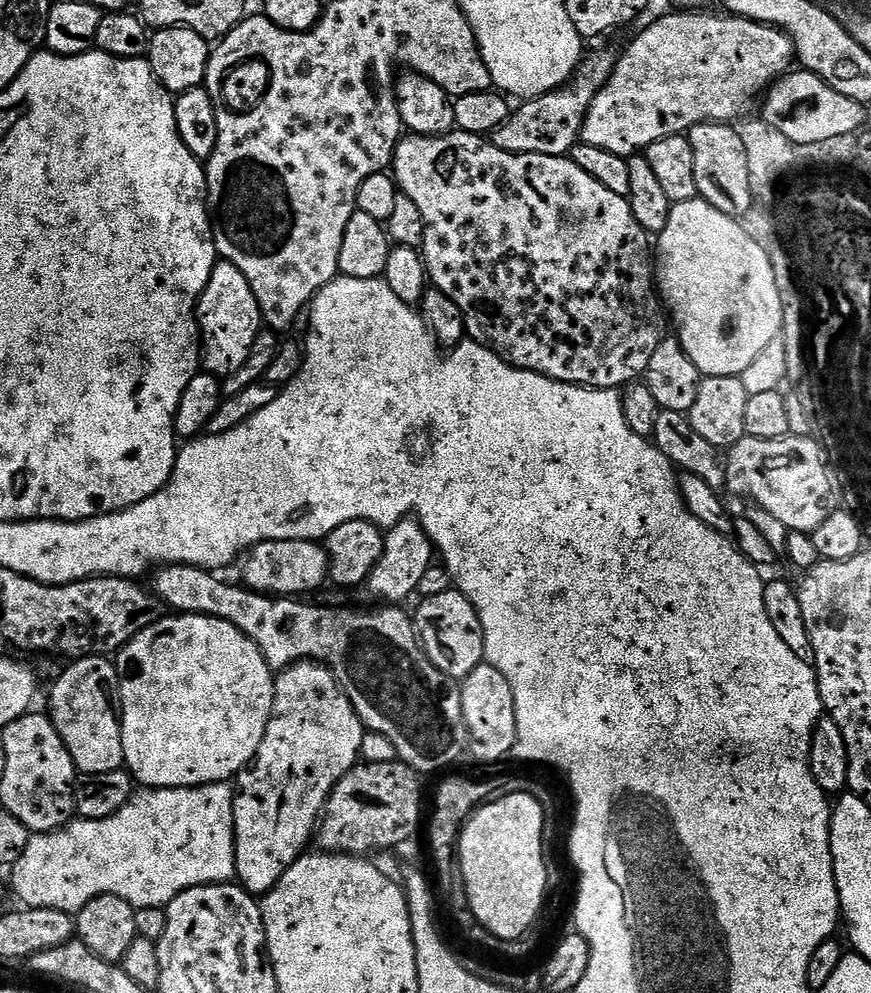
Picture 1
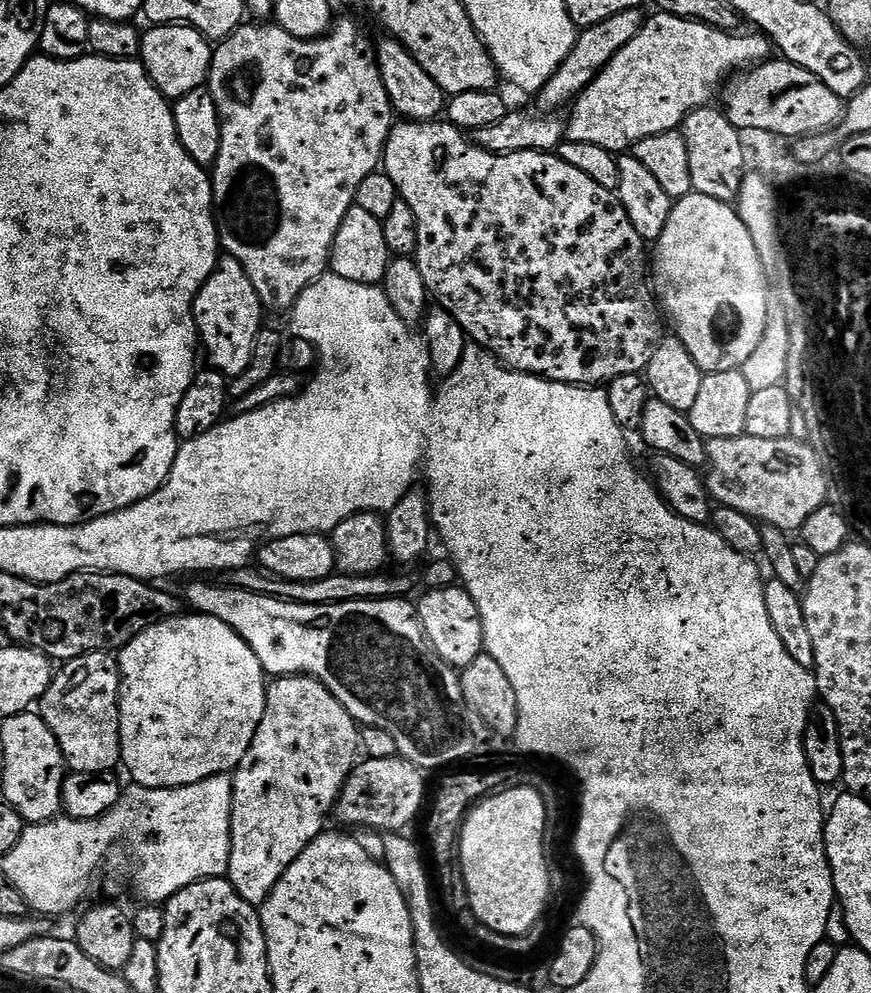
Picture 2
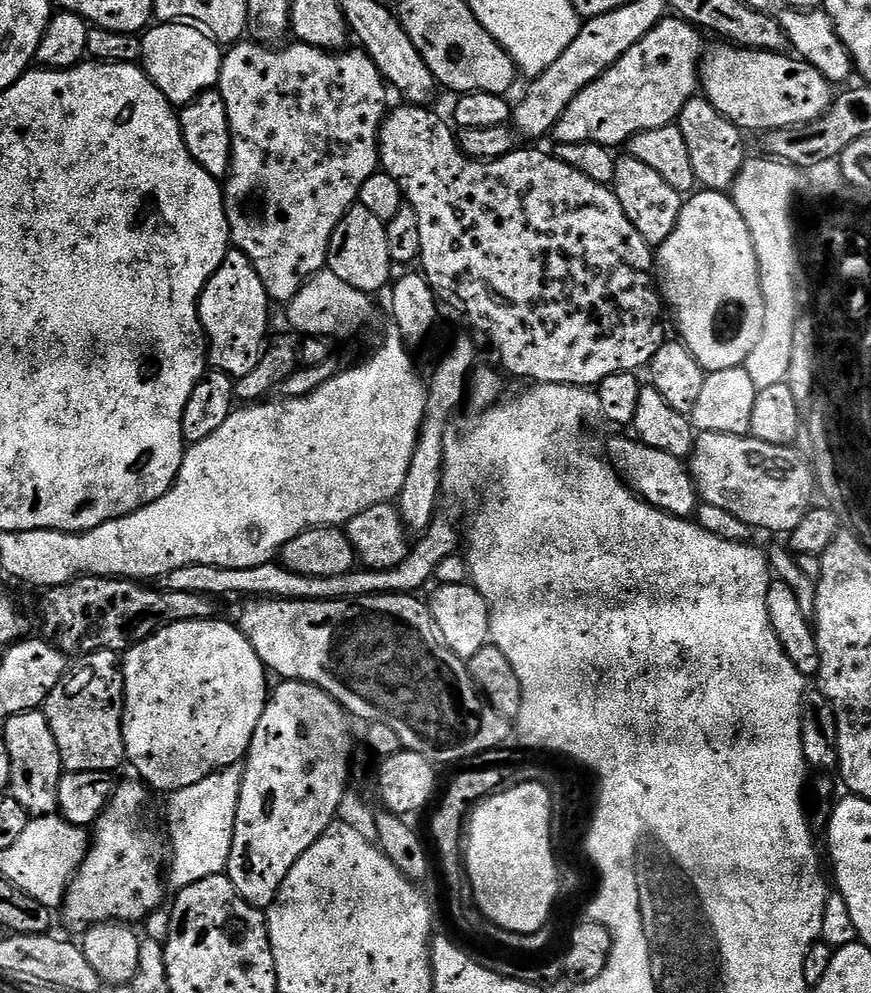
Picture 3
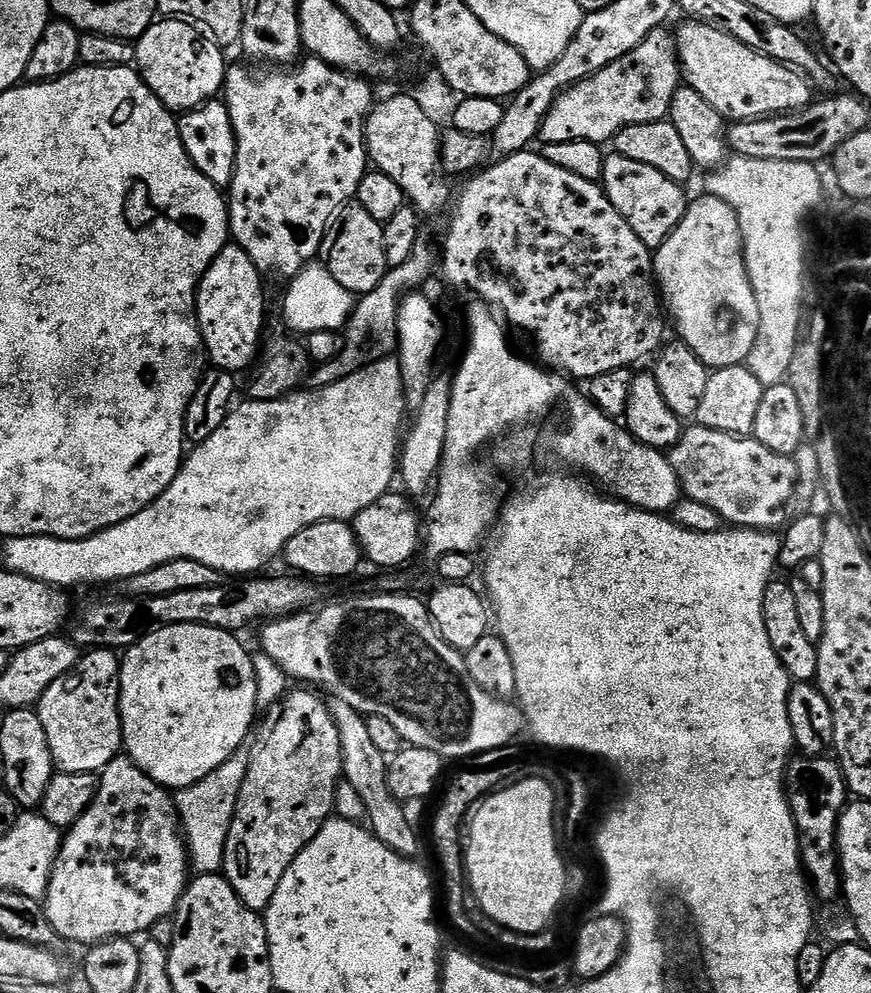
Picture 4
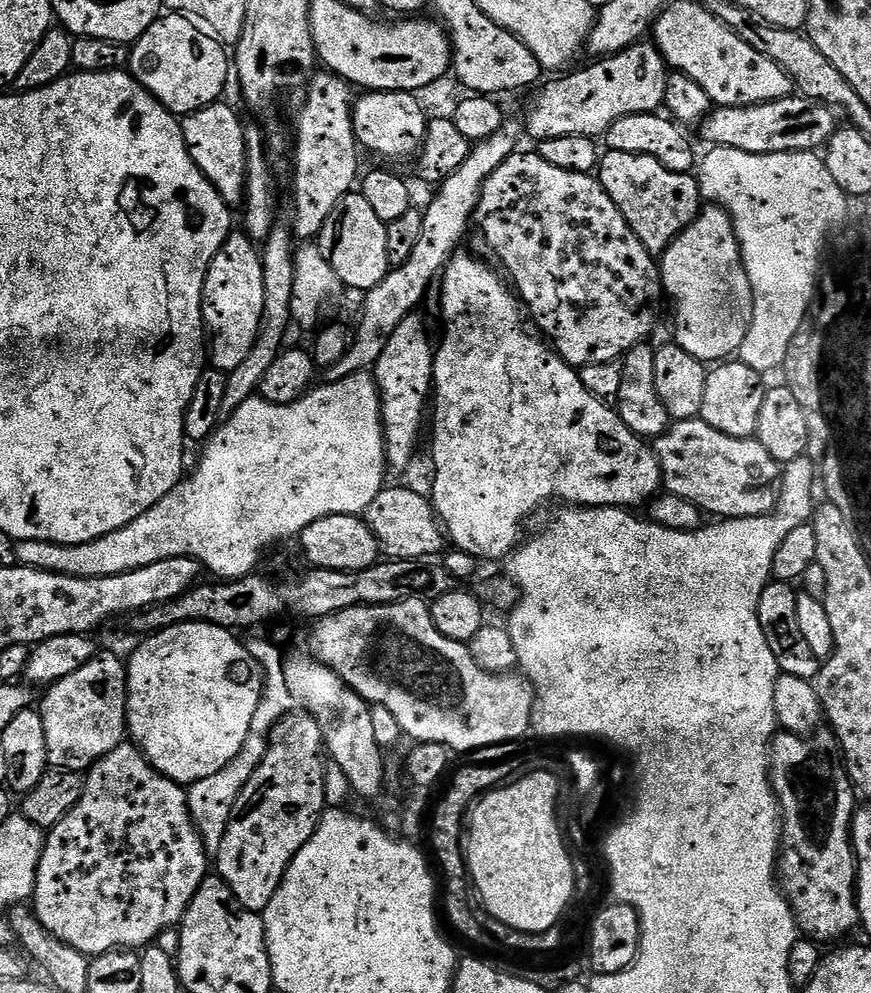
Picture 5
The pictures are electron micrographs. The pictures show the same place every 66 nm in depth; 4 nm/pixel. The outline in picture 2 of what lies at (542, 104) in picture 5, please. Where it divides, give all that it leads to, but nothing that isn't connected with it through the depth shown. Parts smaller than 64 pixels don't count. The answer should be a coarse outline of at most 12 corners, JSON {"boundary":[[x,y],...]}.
{"boundary":[[660,10],[576,97],[567,139],[627,153],[773,55]]}

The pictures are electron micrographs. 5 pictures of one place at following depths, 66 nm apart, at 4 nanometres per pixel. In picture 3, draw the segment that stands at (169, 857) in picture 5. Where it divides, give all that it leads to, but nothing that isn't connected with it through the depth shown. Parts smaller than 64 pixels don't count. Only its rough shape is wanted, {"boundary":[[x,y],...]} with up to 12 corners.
{"boundary":[[117,783],[68,883],[72,924],[140,922],[165,903],[148,785]]}

